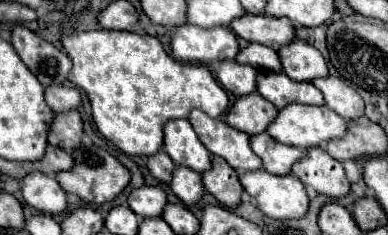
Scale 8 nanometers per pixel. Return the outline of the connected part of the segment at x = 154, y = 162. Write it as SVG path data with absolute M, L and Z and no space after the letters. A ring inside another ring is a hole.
M156 153L152 157L148 157L148 169L150 173L158 179L158 181L164 181L164 183L172 183L172 171L174 171L174 161L164 153Z

